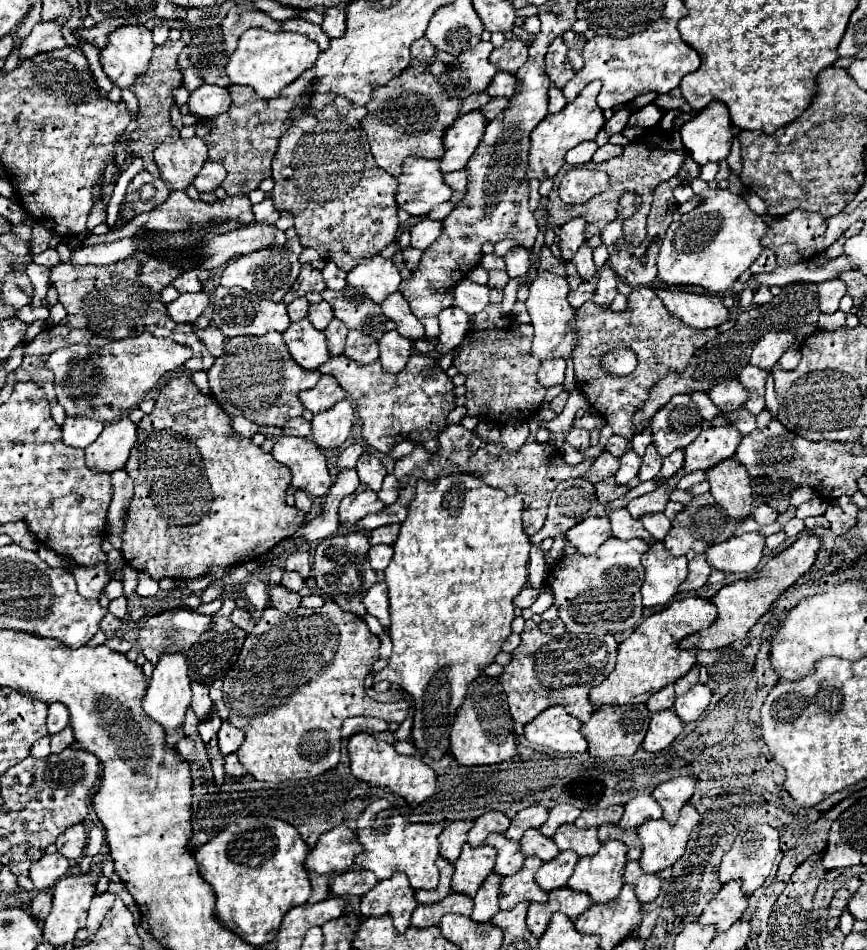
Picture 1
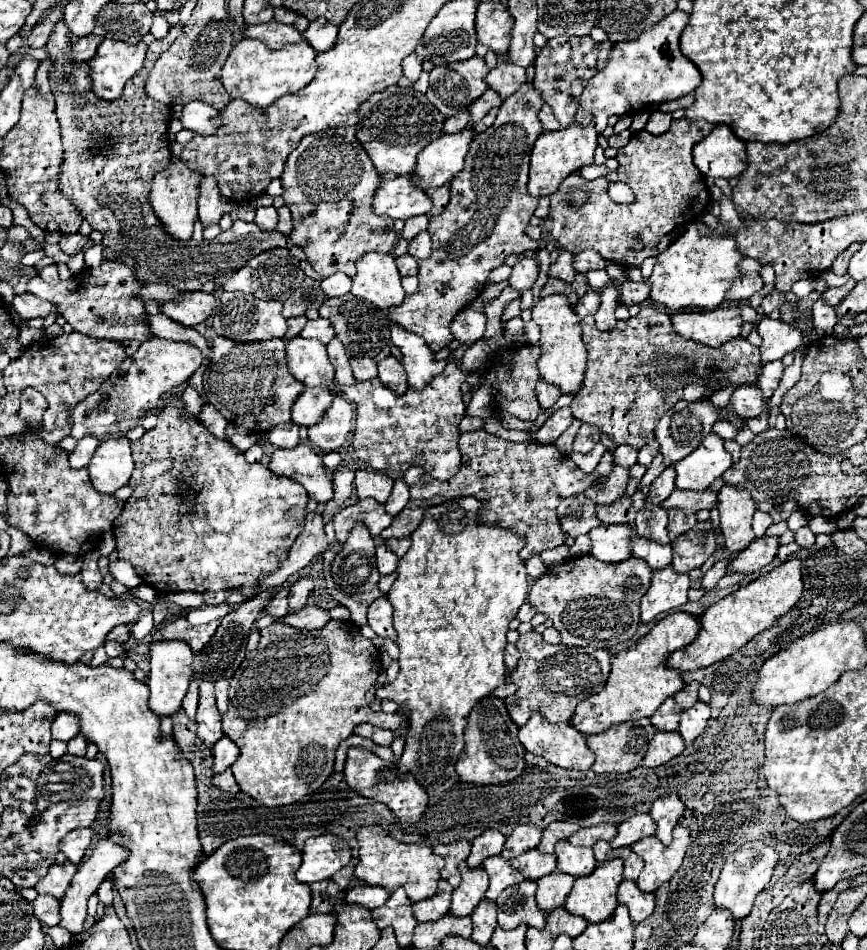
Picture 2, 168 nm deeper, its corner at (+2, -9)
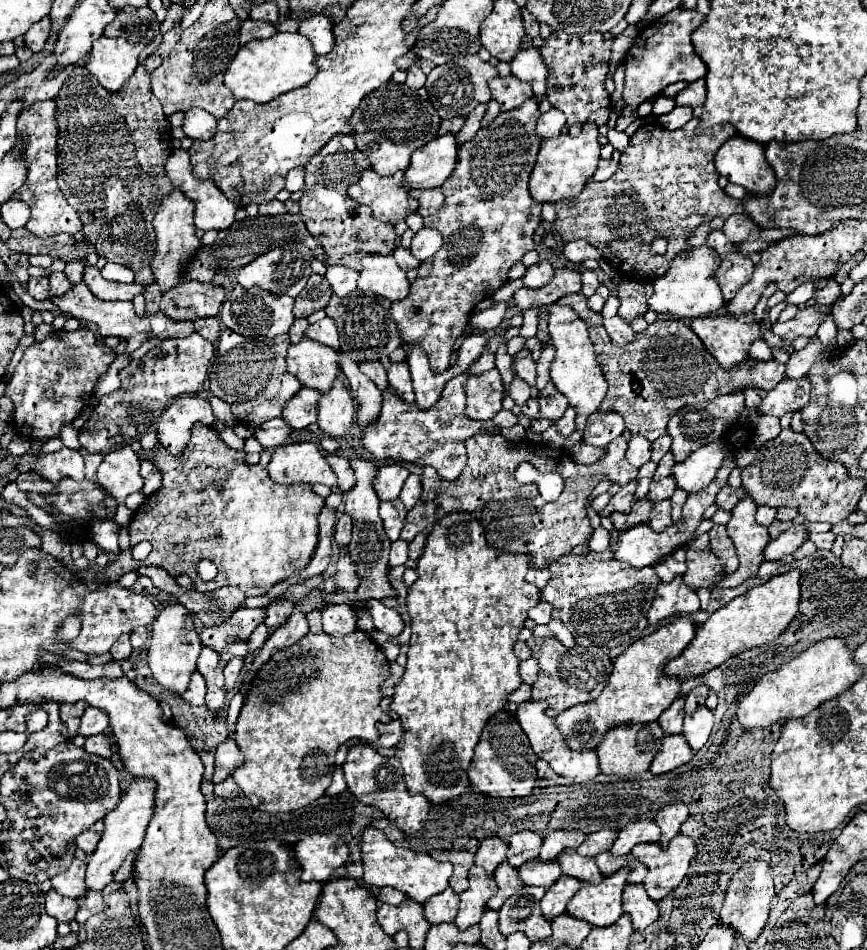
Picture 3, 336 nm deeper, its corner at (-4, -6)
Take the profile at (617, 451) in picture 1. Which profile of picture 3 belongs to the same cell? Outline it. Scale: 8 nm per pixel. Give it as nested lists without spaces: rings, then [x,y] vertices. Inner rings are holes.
[[[632,436],[632,440],[628,442],[626,460],[630,464],[634,464],[636,468],[644,466],[650,460],[650,442],[646,438],[642,438],[642,436]]]

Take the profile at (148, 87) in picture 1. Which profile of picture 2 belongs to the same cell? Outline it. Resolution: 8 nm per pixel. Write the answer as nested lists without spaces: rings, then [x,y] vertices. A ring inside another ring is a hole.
[[[58,21],[46,47],[54,69],[50,71],[50,85],[56,97],[56,115],[62,127],[64,161],[60,167],[58,185],[60,191],[82,211],[84,221],[90,223],[94,231],[104,235],[104,259],[122,261],[134,269],[140,283],[154,279],[168,279],[168,285],[178,287],[178,291],[200,291],[202,285],[220,275],[232,275],[246,261],[276,247],[292,247],[288,235],[280,231],[262,231],[256,223],[234,221],[228,231],[222,231],[212,241],[176,241],[162,233],[152,207],[148,205],[150,183],[154,175],[166,169],[172,161],[168,143],[168,123],[170,107],[150,99],[144,91],[148,67],[174,43],[178,33],[182,33],[182,23],[174,25],[168,35],[160,41],[148,45],[148,55],[142,71],[126,83],[124,93],[116,101],[102,101],[94,95],[90,87],[90,75],[86,63],[70,65],[66,61],[64,49],[70,45],[68,29]],[[124,105],[134,105],[124,109]]]

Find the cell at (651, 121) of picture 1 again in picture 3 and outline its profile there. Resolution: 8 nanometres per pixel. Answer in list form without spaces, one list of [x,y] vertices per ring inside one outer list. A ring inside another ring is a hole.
[[[676,106],[670,114],[664,114],[664,116],[658,116],[658,124],[666,130],[678,130],[682,128],[688,120],[692,118],[692,108],[686,108],[686,106]]]

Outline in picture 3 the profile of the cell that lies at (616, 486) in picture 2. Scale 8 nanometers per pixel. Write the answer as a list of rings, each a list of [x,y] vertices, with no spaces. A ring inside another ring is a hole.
[[[630,480],[628,484],[624,484],[612,498],[610,504],[600,510],[600,516],[610,516],[612,512],[630,512],[630,506],[634,502],[634,490],[636,490],[636,480]]]

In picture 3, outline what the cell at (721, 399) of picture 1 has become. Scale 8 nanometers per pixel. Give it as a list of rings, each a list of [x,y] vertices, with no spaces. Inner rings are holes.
[[[782,380],[776,388],[768,390],[762,398],[758,412],[770,416],[784,416],[786,412],[800,410],[810,400],[810,384],[804,380]]]

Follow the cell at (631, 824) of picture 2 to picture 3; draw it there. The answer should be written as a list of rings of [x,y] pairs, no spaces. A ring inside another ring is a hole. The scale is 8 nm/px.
[[[638,820],[618,832],[618,838],[612,844],[610,852],[620,856],[620,854],[628,854],[640,842],[658,842],[658,840],[660,840],[658,824],[654,820]]]

